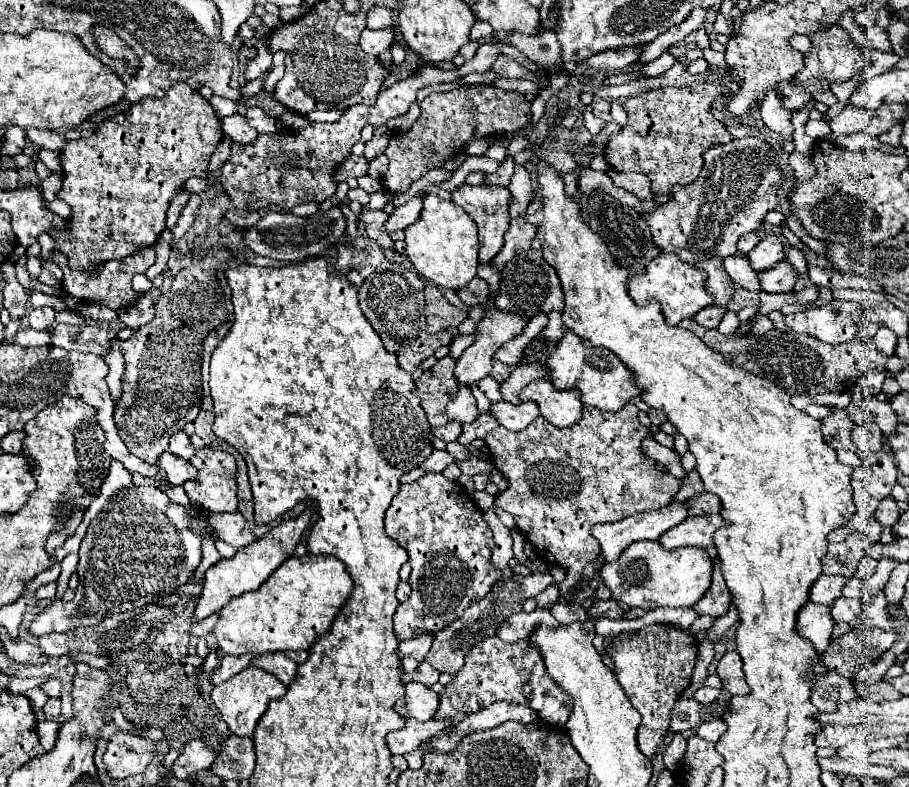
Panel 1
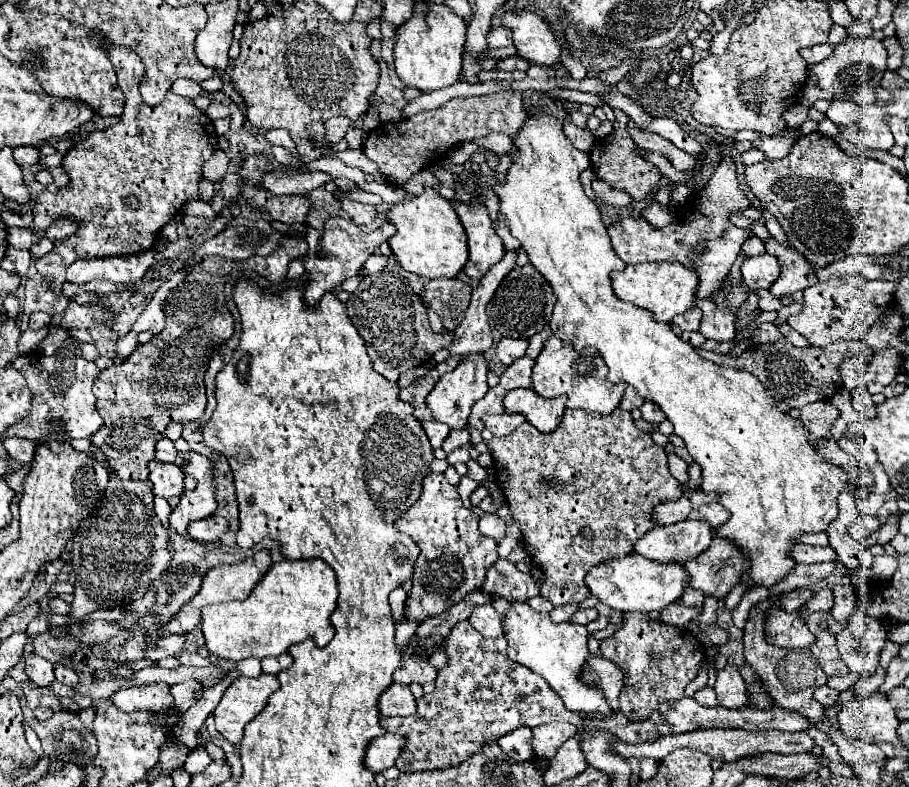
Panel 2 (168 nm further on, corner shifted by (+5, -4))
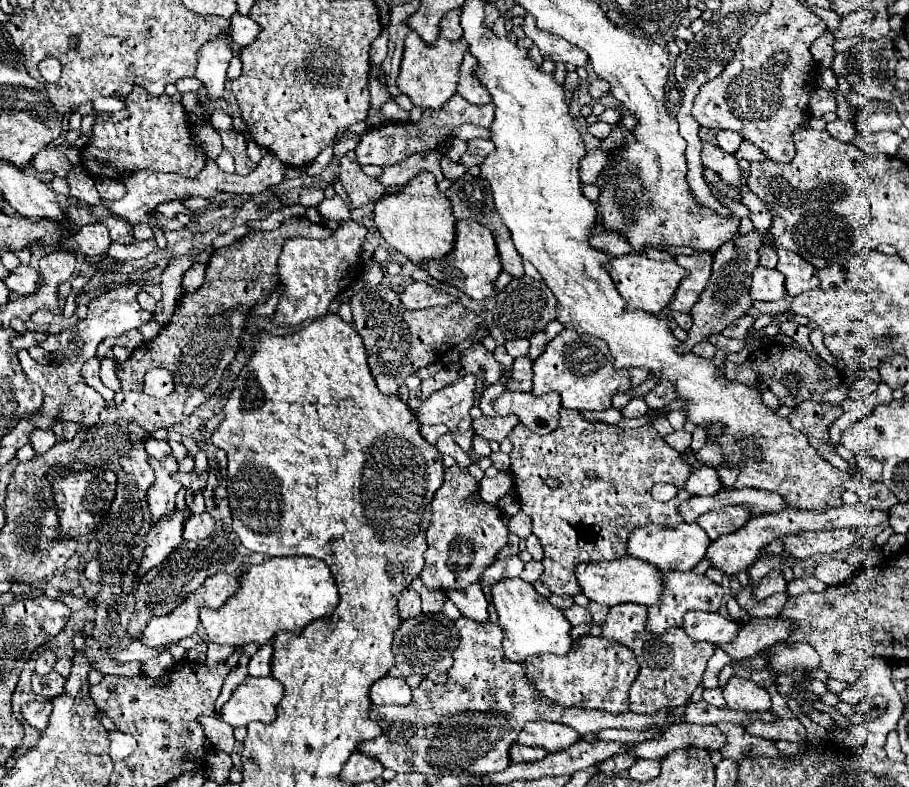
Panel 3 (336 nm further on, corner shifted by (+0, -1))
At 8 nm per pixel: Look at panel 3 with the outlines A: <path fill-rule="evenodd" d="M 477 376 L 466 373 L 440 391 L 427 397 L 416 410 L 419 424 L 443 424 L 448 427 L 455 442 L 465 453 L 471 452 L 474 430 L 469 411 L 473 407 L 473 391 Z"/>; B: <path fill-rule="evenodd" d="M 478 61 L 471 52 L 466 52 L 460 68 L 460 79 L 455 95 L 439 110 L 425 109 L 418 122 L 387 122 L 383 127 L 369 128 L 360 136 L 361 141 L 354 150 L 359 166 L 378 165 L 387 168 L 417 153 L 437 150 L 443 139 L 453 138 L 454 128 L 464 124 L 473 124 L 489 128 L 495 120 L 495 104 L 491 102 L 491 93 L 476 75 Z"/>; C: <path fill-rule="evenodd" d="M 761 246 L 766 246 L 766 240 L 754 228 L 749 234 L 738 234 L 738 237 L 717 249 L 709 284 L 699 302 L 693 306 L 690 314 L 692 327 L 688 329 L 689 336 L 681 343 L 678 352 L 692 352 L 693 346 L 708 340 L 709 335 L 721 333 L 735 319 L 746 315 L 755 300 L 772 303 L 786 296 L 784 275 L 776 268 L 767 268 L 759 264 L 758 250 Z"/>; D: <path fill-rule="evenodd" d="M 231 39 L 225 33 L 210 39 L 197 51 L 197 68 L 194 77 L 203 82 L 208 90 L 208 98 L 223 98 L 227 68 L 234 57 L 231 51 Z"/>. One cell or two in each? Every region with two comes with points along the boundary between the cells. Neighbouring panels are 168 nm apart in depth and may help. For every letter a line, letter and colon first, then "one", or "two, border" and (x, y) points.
A: one
B: two, border (456, 92), (470, 102), (479, 104), (490, 102)
C: two, border (760, 264), (751, 273), (748, 293), (754, 300)
D: one

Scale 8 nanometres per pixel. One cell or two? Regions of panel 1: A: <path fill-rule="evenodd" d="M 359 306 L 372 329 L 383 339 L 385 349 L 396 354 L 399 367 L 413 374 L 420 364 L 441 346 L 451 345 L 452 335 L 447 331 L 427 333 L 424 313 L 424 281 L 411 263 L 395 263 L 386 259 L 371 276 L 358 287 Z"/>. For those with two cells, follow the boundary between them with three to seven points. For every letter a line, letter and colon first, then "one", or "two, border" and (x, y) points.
A: one

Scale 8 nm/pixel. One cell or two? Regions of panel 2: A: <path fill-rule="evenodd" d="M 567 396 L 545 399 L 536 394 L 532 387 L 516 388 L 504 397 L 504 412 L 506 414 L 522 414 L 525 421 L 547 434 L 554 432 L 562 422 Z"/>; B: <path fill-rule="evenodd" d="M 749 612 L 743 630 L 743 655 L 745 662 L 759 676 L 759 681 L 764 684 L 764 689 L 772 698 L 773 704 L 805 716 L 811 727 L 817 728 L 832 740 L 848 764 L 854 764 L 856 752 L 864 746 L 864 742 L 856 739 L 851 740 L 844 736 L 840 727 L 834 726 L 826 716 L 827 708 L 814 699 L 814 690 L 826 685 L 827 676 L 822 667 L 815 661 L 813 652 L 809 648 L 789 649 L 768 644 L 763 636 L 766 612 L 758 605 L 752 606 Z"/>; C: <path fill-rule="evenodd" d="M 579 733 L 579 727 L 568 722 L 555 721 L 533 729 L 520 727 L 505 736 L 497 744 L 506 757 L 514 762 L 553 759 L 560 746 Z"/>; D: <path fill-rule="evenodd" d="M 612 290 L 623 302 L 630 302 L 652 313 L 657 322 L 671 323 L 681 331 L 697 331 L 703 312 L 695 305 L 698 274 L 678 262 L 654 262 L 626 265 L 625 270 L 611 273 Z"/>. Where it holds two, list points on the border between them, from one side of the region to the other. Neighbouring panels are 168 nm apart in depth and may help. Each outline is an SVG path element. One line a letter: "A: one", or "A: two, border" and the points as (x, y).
A: one
B: one
C: two, border (532, 729), (530, 742), (536, 759)
D: two, border (695, 305), (692, 305), (682, 313), (678, 313), (672, 319), (672, 323)

